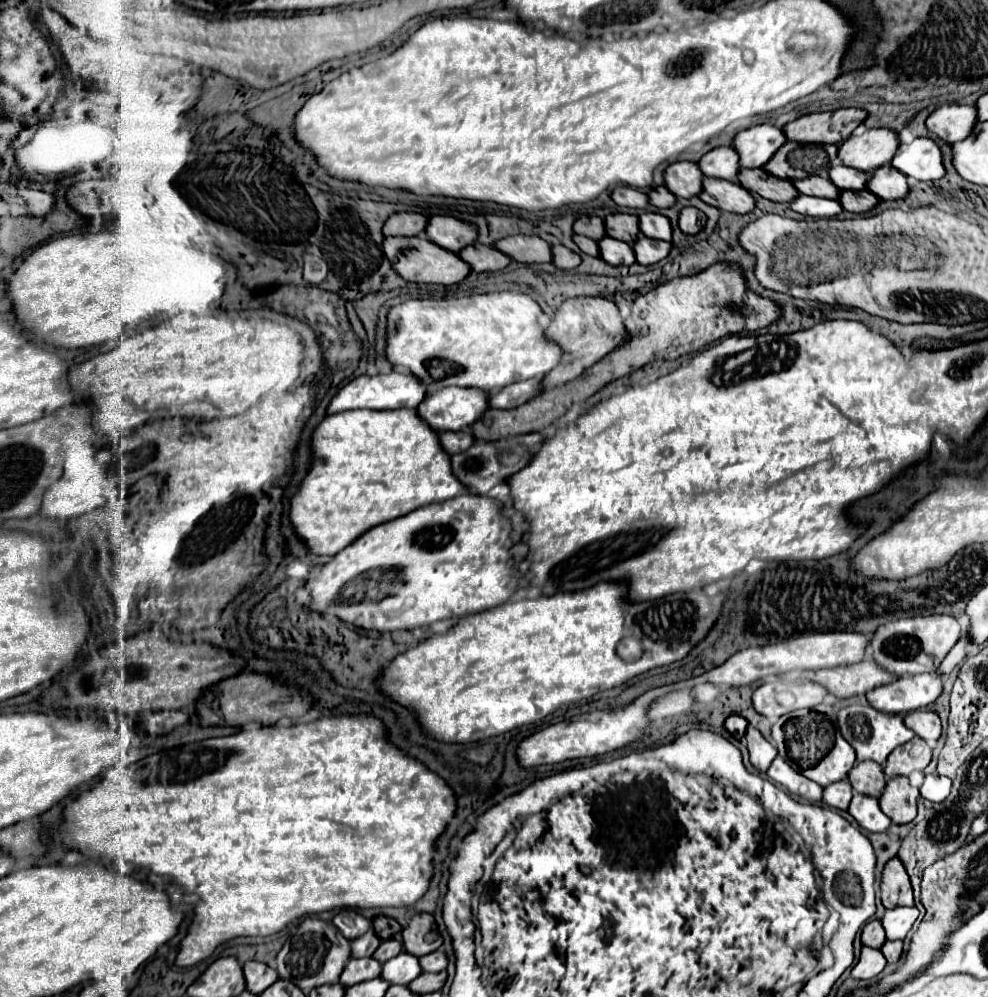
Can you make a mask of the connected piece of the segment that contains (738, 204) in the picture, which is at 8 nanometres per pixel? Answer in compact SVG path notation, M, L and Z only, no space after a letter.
M703 179L703 191L699 197L721 209L721 211L731 211L731 213L751 213L755 209L755 199L753 195L741 187L739 183L731 181L719 181L719 179Z

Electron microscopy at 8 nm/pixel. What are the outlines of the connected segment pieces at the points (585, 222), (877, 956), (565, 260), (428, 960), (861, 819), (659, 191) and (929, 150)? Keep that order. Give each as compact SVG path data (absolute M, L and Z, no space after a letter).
M583 215L583 217L579 217L575 221L575 225L573 225L573 231L581 233L581 235L589 235L593 239L601 239L603 235L607 235L603 219L595 217L595 215Z
M863 947L861 949L861 955L859 955L859 961L853 967L853 971L851 971L851 977L871 981L871 979L875 979L883 971L885 963L887 961L885 961L885 957L883 957L883 953L879 949Z
M555 245L553 247L553 263L559 267L559 269L575 269L577 265L581 265L581 255L563 247L563 245Z
M433 951L429 955L419 957L419 963L423 967L423 971L431 971L431 973L439 973L443 969L447 969L447 955L443 951Z
M853 793L849 813L859 823L859 827L863 827L863 829L867 829L871 833L883 833L891 825L891 819L885 817L885 813L879 809L877 799L869 797L869 795Z
M661 185L649 193L649 201L655 207L673 207L677 203L677 197L665 185Z
M929 137L915 139L911 145L901 145L891 165L919 181L937 181L945 177L941 147Z

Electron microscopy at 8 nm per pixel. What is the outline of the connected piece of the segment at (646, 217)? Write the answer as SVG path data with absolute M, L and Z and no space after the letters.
M645 211L639 215L639 225L641 225L641 233L647 237L665 239L665 241L673 239L673 229L671 229L671 223L665 215Z

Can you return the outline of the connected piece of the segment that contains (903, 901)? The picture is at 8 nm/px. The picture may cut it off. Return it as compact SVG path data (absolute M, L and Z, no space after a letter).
M899 857L887 861L881 877L881 901L887 909L899 905L913 905L913 889L909 875Z

